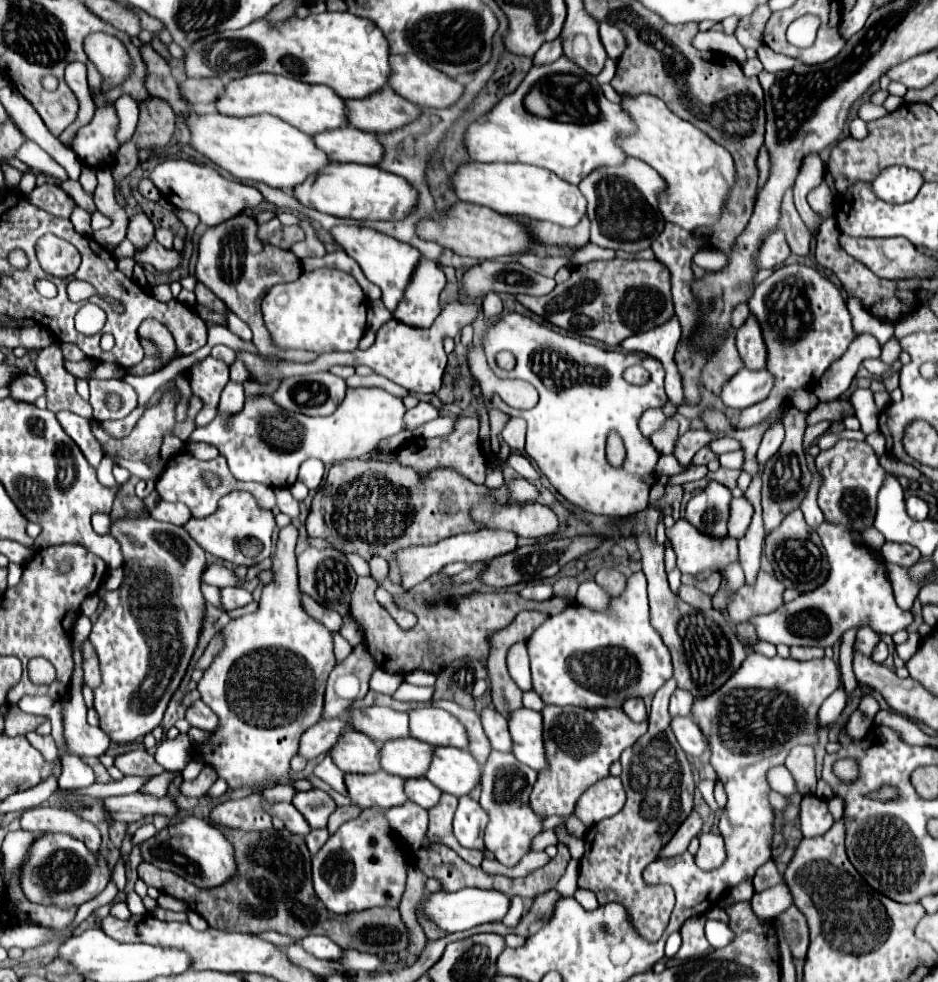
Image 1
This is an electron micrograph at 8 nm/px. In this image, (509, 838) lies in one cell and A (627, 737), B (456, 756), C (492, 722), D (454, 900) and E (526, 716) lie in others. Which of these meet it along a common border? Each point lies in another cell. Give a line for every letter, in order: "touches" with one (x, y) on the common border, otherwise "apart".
A: touches (529, 797)
B: touches (480, 774)
C: touches (501, 750)
D: apart
E: touches (523, 763)

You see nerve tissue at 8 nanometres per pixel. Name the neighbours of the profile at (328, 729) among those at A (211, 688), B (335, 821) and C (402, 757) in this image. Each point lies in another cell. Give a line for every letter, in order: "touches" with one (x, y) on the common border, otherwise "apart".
A: touches (304, 732)
B: apart
C: apart

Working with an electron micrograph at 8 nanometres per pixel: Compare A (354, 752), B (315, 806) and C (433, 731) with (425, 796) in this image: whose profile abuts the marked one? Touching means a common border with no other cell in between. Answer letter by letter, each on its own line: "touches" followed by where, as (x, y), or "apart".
A: apart
B: apart
C: apart

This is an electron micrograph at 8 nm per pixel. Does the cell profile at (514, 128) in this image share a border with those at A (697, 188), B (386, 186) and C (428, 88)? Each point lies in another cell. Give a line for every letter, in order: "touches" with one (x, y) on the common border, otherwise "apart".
A: touches (627, 133)
B: apart
C: apart

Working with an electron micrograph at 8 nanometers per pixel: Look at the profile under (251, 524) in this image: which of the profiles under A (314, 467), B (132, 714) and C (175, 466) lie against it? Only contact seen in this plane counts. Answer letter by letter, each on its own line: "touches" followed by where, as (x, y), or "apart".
A: apart
B: touches (193, 539)
C: touches (230, 492)

